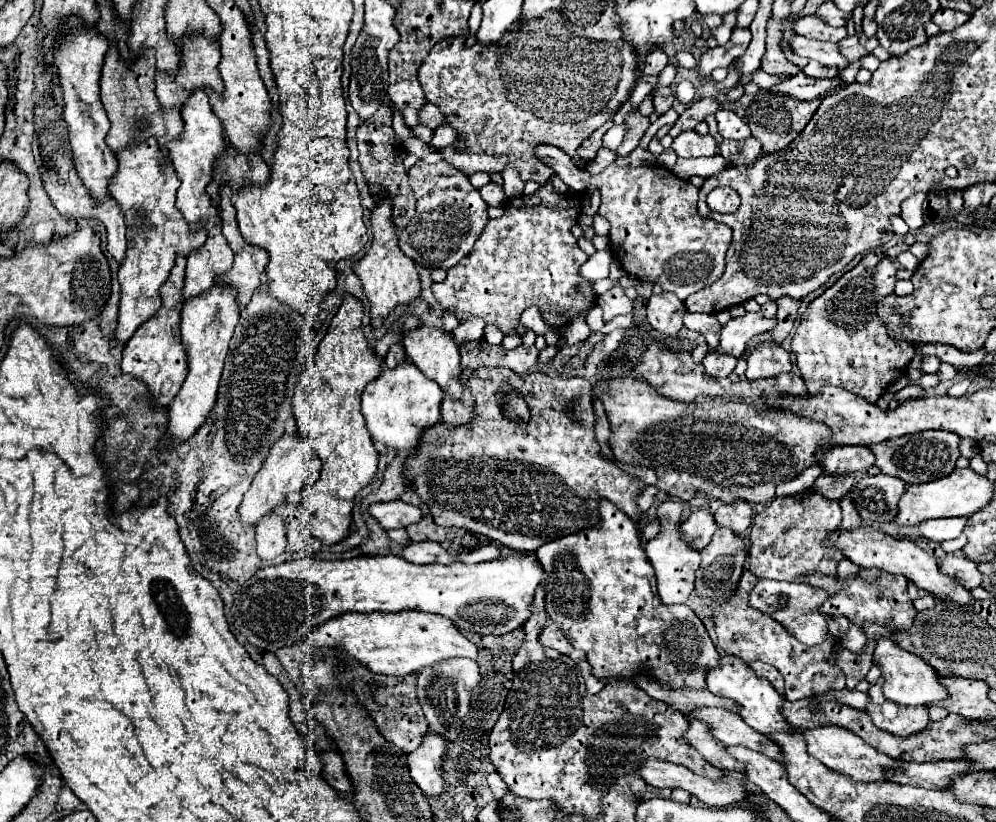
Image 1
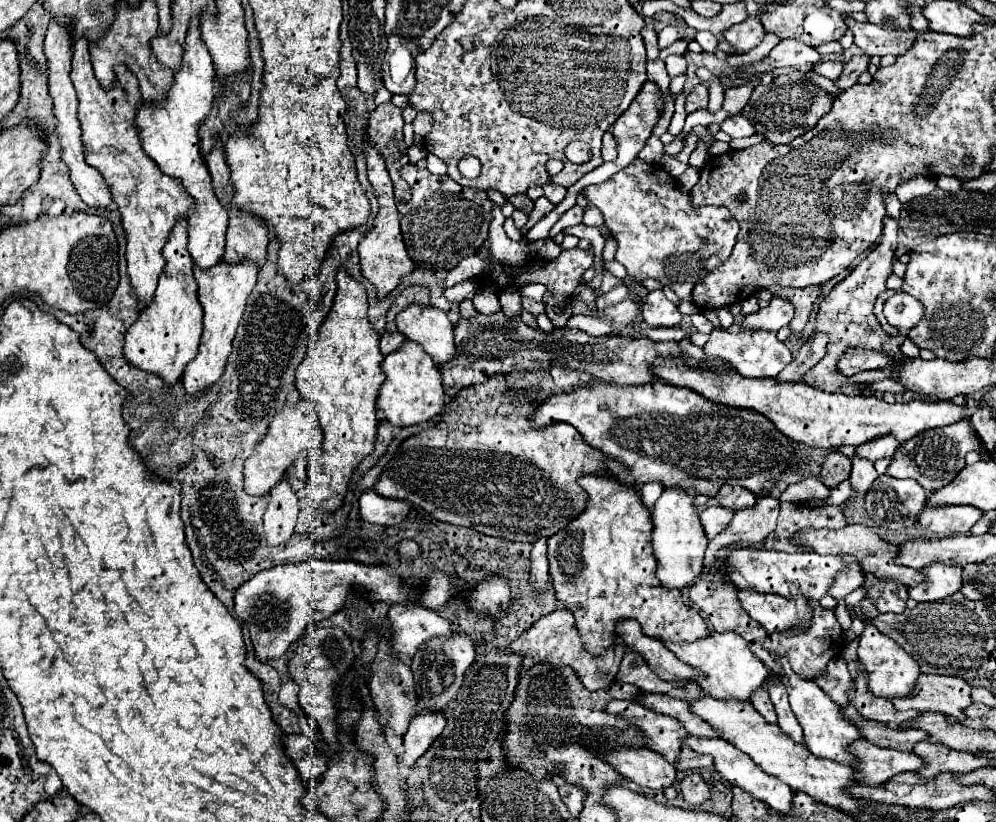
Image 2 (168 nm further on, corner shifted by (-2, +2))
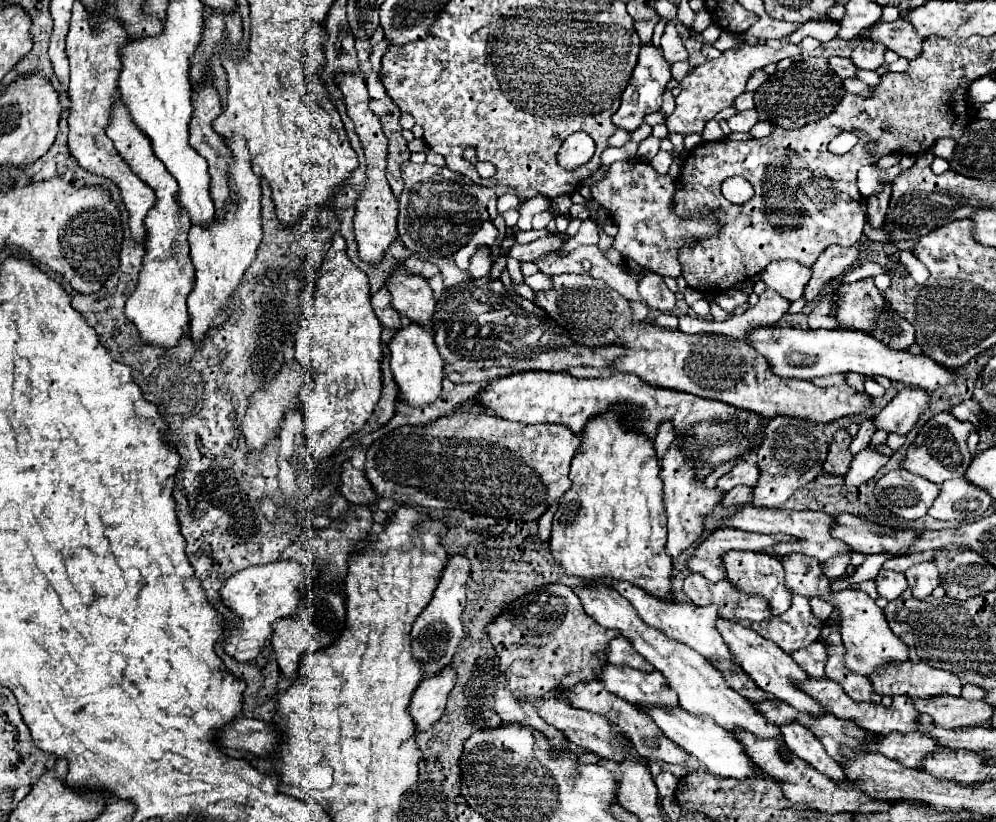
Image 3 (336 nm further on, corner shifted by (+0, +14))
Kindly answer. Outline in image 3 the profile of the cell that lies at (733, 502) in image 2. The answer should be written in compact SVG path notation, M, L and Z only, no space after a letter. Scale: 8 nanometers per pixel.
M740 460L728 474L724 474L722 478L718 478L716 486L722 490L722 492L728 492L730 488L738 486L738 484L744 484L744 486L754 486L758 480L758 468L756 464L748 462L748 460Z

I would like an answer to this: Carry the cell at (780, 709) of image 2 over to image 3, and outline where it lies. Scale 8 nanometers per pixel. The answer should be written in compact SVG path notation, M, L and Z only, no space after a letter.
M796 720L786 722L784 728L780 728L784 734L784 742L786 746L802 760L806 760L810 766L814 766L818 772L826 774L828 778L840 782L844 780L844 770L830 760L830 756L826 756L826 750L822 748L822 742L802 724L798 724Z

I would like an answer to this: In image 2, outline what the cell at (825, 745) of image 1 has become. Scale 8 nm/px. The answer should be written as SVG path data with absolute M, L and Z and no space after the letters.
M780 660L782 664L782 674L774 674L770 672L770 676L776 676L780 680L780 684L784 684L786 692L788 692L788 702L790 702L790 708L794 712L794 716L798 718L802 730L804 730L804 740L808 744L808 750L818 756L818 758L828 758L828 760L836 760L840 764L848 764L848 766L854 766L856 760L854 756L850 754L848 746L860 738L860 730L850 724L848 720L842 718L842 712L840 712L840 706L834 704L820 688L814 680L806 680L802 676L798 676L796 672L792 672L788 660Z

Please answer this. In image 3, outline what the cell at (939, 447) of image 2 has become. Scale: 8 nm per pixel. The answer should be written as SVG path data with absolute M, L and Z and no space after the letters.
M950 412L934 414L928 420L928 424L922 426L922 430L918 432L914 444L910 444L906 448L906 456L902 458L900 466L904 470L910 470L912 474L924 476L926 480L936 482L936 484L942 484L944 480L950 480L950 478L960 478L972 460L972 456L966 448L966 438L974 430L978 430L978 426L974 426L972 422L958 420Z

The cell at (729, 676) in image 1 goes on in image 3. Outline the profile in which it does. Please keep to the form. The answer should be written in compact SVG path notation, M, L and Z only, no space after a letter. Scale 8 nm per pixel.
M614 582L612 588L618 590L624 598L630 600L630 604L636 608L636 612L640 614L640 618L648 626L658 628L666 636L672 636L674 640L690 646L692 650L696 650L702 656L722 658L722 660L734 660L734 656L730 656L730 648L726 648L726 642L722 640L722 634L714 628L714 624L720 618L718 608L714 608L714 604L712 606L696 606L696 604L686 604L686 602L684 604L682 602L666 604L666 602L650 596L648 592L644 592L642 588L638 588L638 586L630 584L630 582Z

